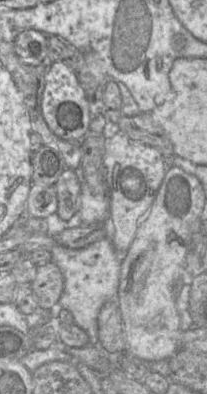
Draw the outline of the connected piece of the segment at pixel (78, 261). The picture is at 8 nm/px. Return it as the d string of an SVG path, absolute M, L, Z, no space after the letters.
M105 238L81 249L71 249L57 244L50 252L51 262L60 269L64 278L64 289L58 307L72 313L74 324L87 332L89 345L99 345L98 314L106 302L117 299L120 284L121 259L114 249L112 240Z

